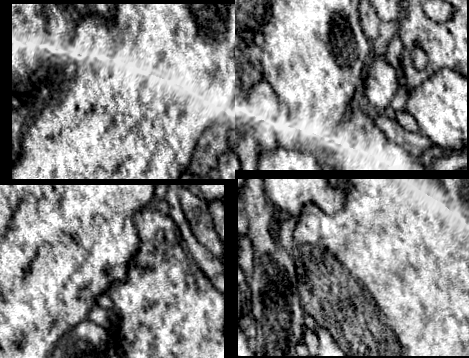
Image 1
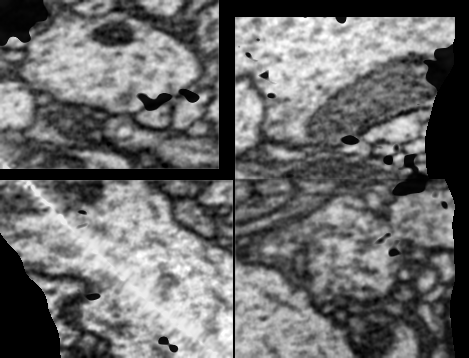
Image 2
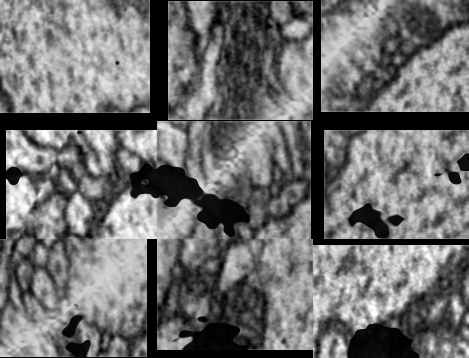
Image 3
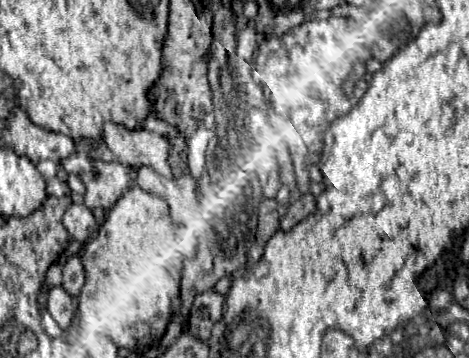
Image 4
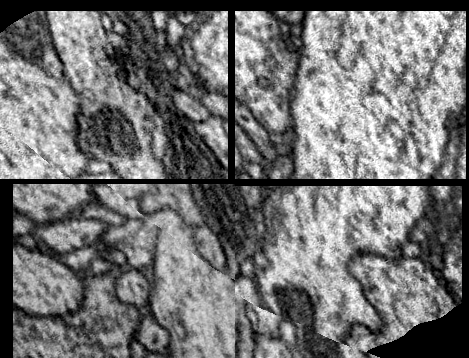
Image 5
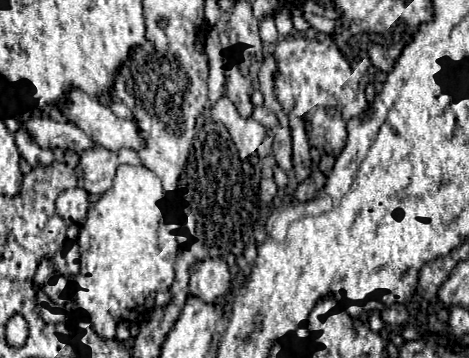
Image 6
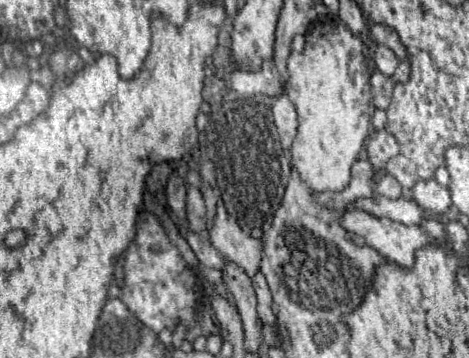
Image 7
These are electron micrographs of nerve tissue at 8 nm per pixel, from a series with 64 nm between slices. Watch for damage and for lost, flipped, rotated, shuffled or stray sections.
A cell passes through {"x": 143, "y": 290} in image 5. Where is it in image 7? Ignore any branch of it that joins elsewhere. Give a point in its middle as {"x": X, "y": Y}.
{"x": 382, "y": 146}

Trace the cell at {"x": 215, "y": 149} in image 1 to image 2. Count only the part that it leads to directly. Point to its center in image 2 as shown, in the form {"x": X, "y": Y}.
{"x": 186, "y": 211}

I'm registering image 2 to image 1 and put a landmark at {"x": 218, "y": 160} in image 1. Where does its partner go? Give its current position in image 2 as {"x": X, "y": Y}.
{"x": 198, "y": 204}

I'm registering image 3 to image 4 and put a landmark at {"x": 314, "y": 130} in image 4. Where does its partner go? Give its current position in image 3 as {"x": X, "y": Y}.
{"x": 338, "y": 142}

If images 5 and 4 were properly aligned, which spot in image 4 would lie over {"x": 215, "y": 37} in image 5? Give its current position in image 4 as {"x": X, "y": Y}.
{"x": 293, "y": 45}

